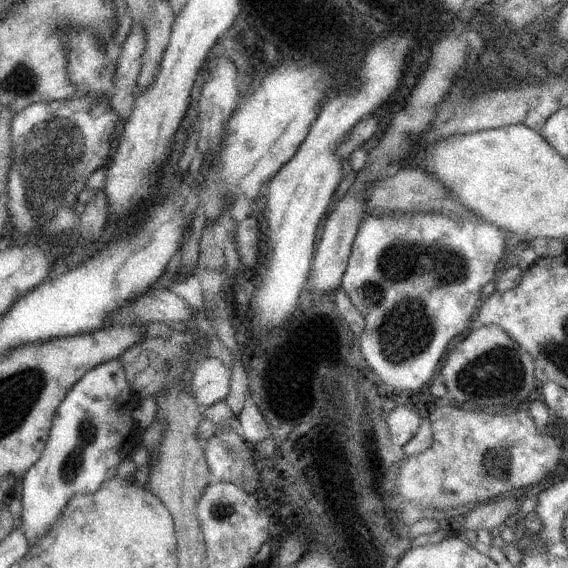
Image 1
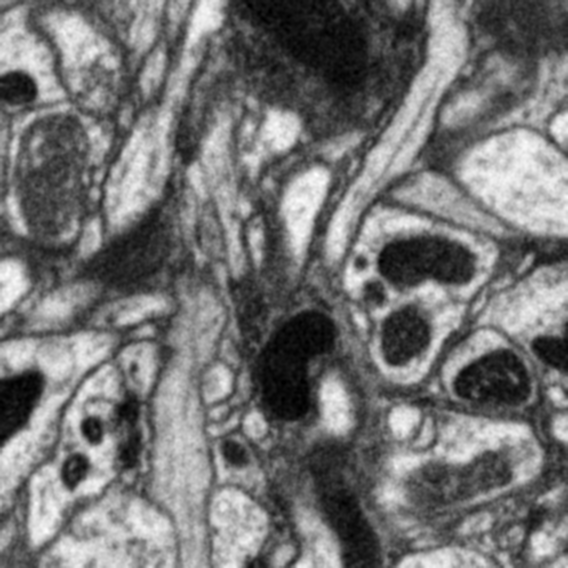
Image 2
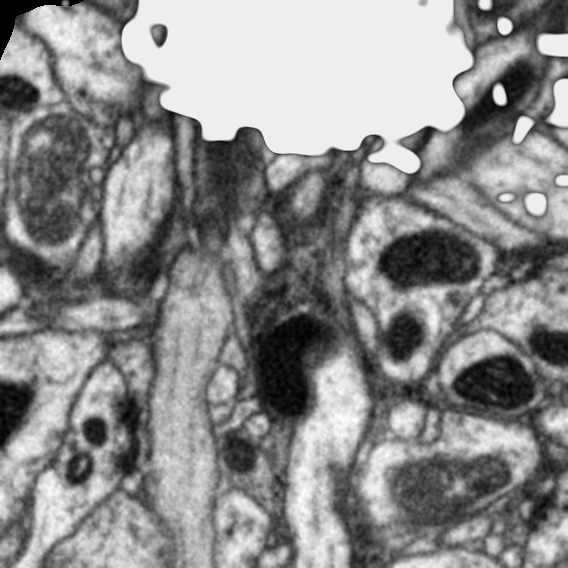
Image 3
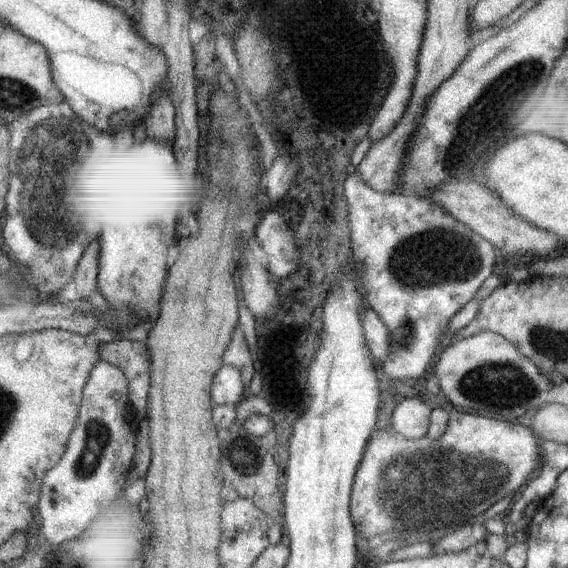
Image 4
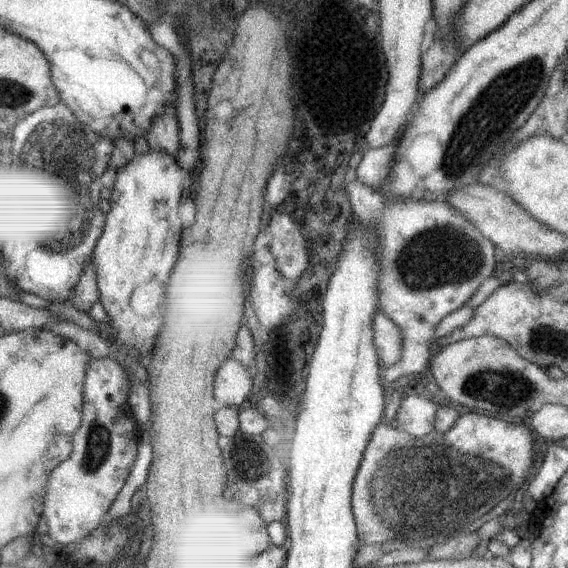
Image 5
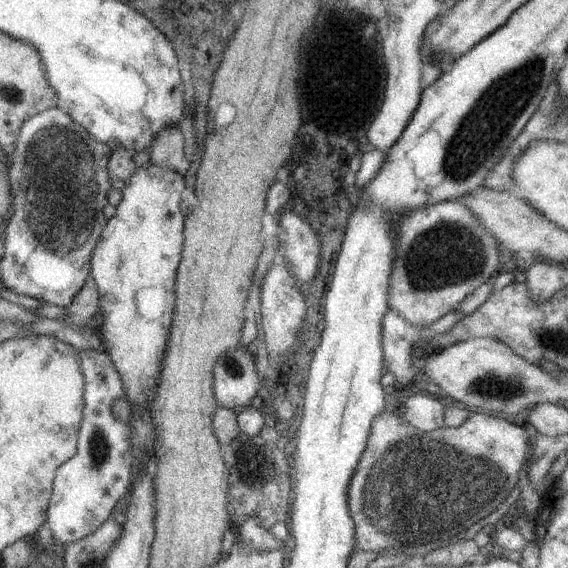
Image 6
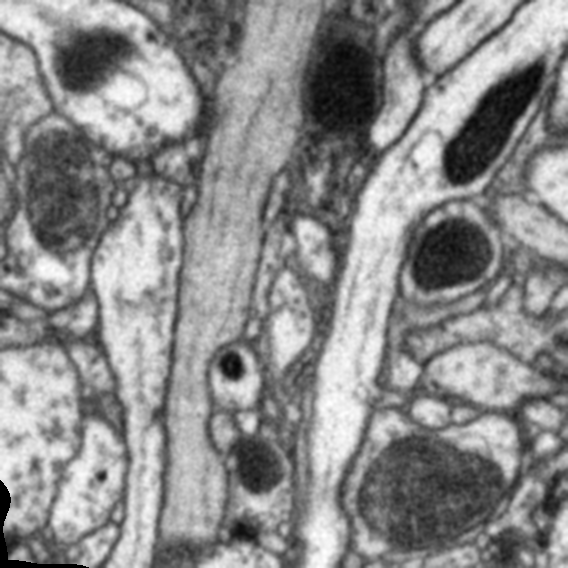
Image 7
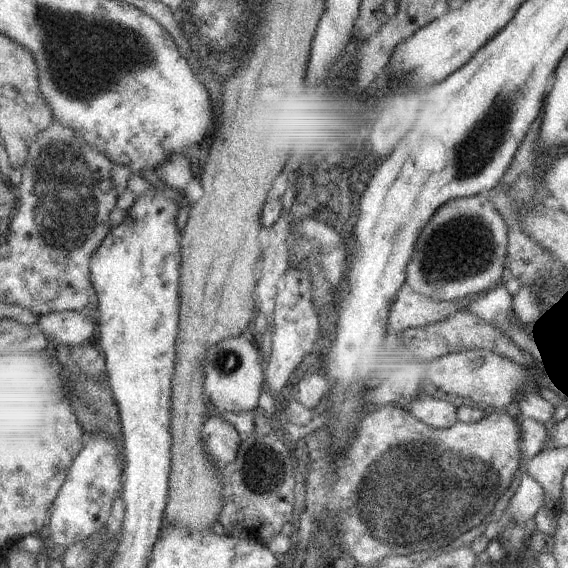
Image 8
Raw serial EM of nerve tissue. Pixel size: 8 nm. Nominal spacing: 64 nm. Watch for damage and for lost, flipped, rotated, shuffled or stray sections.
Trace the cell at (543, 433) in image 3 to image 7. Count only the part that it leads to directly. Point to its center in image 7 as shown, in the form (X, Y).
(546, 417)

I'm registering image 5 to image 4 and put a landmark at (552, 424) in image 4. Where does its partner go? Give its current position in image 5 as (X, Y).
(552, 424)

